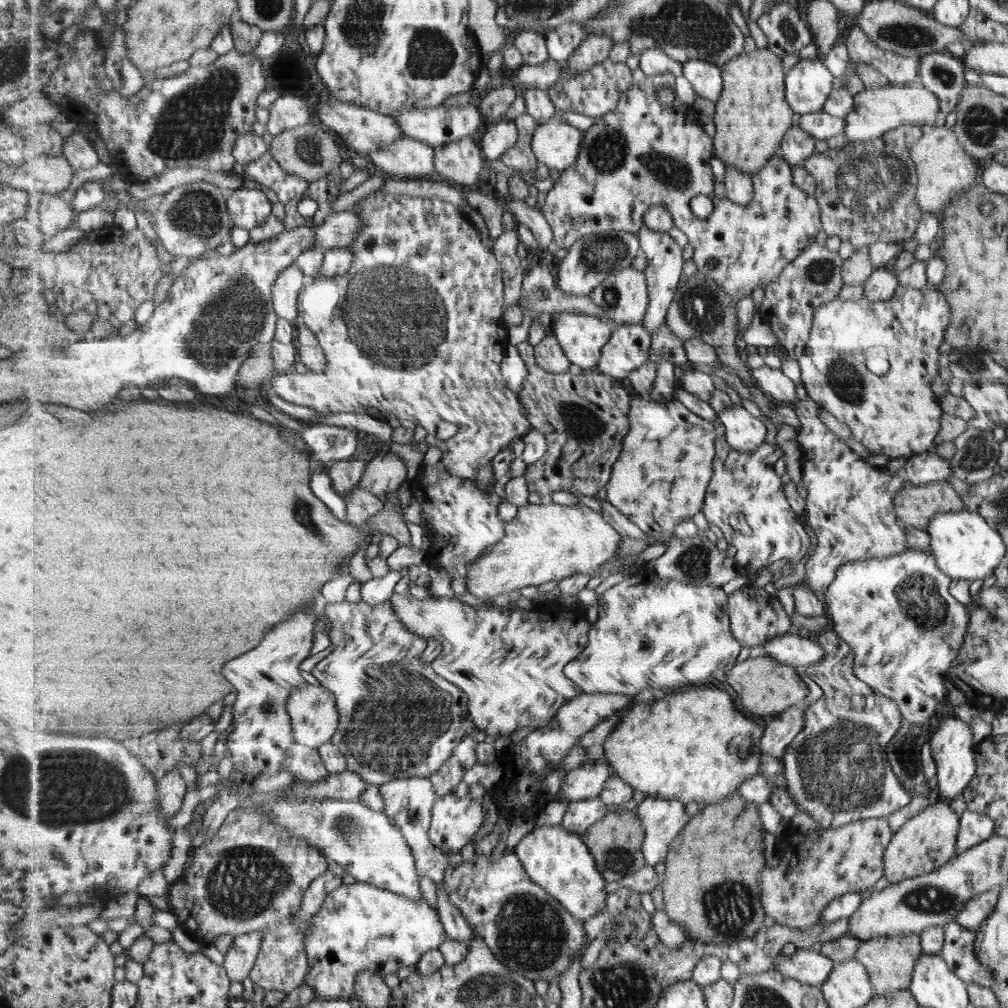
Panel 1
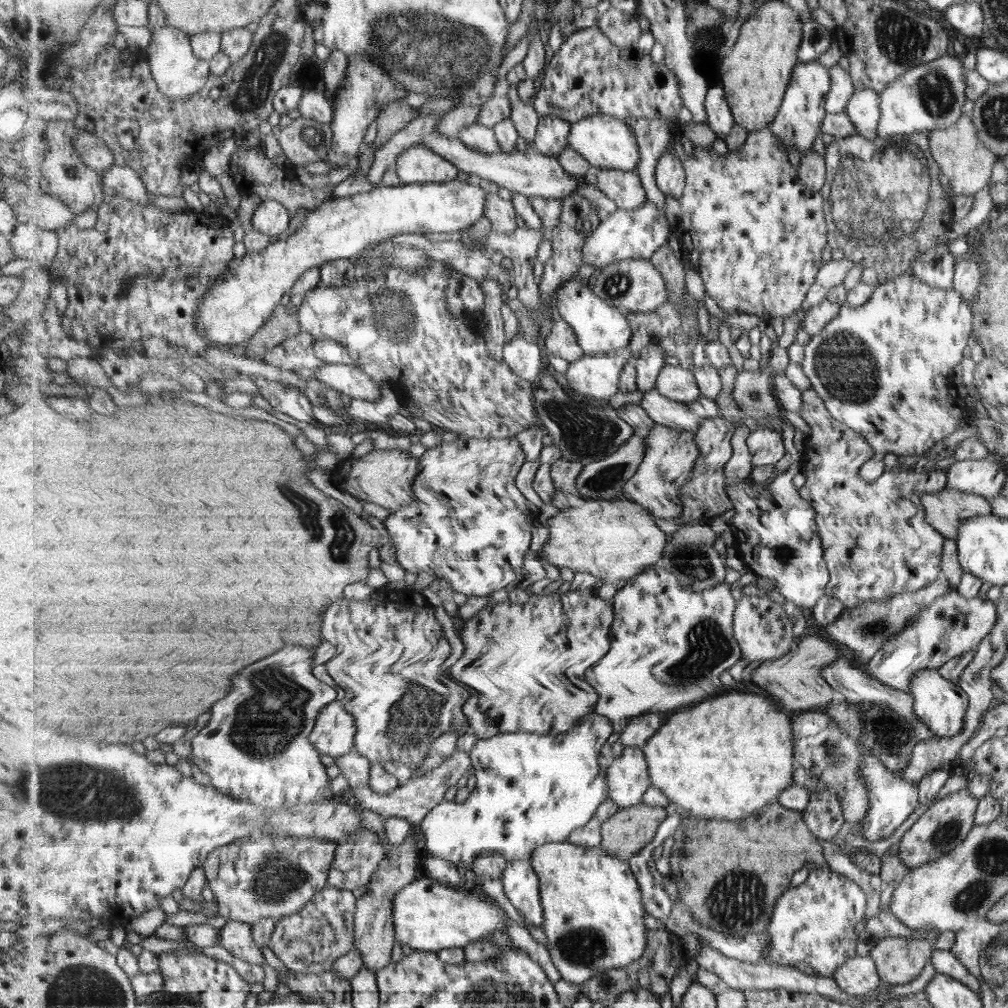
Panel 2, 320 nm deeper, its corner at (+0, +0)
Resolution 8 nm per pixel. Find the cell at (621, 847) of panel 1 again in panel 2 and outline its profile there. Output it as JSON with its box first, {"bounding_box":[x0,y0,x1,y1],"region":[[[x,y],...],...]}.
{"bounding_box":[602,803,667,861],"region":[[[645,803],[621,809],[603,824],[602,851],[620,860],[630,861],[649,842],[653,842],[665,818],[667,812],[664,807]]]}

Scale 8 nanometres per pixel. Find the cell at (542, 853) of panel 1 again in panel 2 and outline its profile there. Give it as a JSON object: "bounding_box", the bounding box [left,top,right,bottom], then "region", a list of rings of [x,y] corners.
{"bounding_box":[531,841,648,986],"region":[[[570,841],[543,844],[531,857],[540,876],[544,905],[547,949],[561,978],[579,986],[605,970],[623,968],[639,960],[648,950],[648,930],[642,888],[629,861],[610,856],[599,847],[580,846]]]}

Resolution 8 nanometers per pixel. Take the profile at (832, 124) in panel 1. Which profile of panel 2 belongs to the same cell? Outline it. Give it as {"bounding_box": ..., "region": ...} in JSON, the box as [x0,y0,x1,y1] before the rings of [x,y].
{"bounding_box":[845,89,879,139],"region":[[[873,89],[856,91],[845,112],[856,124],[858,134],[867,139],[876,137],[876,128],[879,120],[879,97]]]}

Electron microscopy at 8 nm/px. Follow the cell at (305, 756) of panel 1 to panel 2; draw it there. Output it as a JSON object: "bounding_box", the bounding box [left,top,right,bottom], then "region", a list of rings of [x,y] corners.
{"bounding_box":[351,749,472,824],"region":[[[456,749],[456,751],[449,757],[439,768],[434,768],[431,772],[423,776],[409,780],[409,782],[394,790],[393,793],[378,795],[373,788],[367,787],[351,787],[353,798],[356,805],[366,808],[373,813],[381,816],[381,818],[389,818],[393,816],[404,817],[411,824],[419,824],[423,822],[423,818],[430,814],[437,804],[441,804],[445,798],[445,794],[449,792],[449,788],[453,788],[467,774],[467,770],[471,770],[472,758],[470,752],[465,750]]]}

